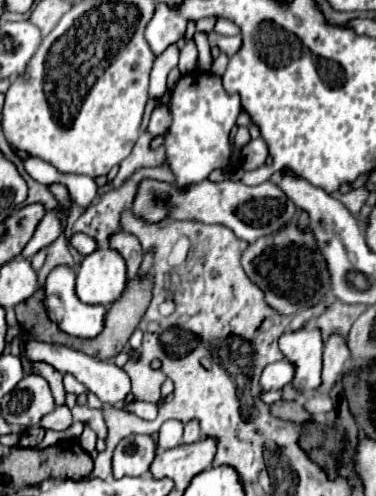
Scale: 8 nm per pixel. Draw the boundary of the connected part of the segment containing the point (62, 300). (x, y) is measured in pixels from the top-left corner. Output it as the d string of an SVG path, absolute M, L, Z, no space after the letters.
M70 266L54 268L44 282L44 294L46 294L44 306L46 306L50 320L56 322L58 328L64 330L66 334L78 336L78 338L94 338L104 328L106 306L88 306L88 304L80 302L80 298L76 298L76 292L74 292L74 278L76 278L76 272Z

